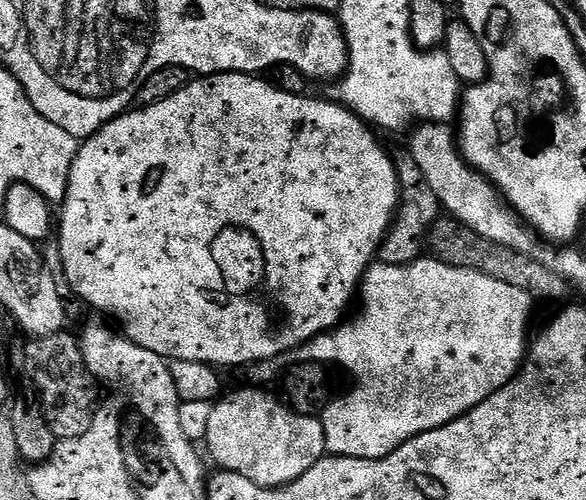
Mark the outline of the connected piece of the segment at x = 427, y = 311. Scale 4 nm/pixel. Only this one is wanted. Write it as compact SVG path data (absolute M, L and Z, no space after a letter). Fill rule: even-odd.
M421 257L416 262L405 267L388 267L385 263L377 262L364 272L364 278L360 280L358 288L358 306L351 317L335 331L328 331L325 335L314 337L308 343L302 344L294 351L289 351L286 359L292 365L321 365L330 363L352 375L354 385L344 396L336 399L324 407L322 411L322 424L324 426L324 449L329 456L337 459L384 459L390 453L394 453L406 441L418 437L427 431L438 429L450 421L462 417L470 409L482 405L486 397L498 393L506 384L516 378L525 358L526 348L530 343L528 335L528 318L532 315L534 300L530 295L524 295L518 289L508 285L502 285L500 281L494 281L481 271L474 271L470 267L450 267L434 257Z

